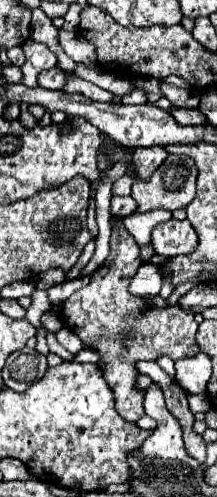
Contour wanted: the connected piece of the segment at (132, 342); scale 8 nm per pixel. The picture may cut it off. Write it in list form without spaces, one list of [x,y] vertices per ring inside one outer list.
[[[120,219],[114,221],[110,247],[112,251],[106,265],[92,275],[90,285],[82,287],[68,301],[64,301],[60,315],[70,331],[74,331],[88,347],[100,353],[102,363],[98,367],[102,369],[104,379],[110,383],[116,395],[118,413],[126,421],[136,423],[144,415],[142,407],[144,391],[138,391],[134,387],[138,377],[138,371],[134,369],[136,361],[138,359],[154,361],[158,355],[168,355],[174,361],[178,361],[184,359],[186,355],[196,355],[200,351],[196,343],[198,323],[194,321],[192,313],[186,313],[178,305],[168,305],[168,301],[164,301],[162,297],[144,301],[128,293],[128,285],[136,275],[138,267],[142,265],[142,259],[138,243],[126,231]]]

